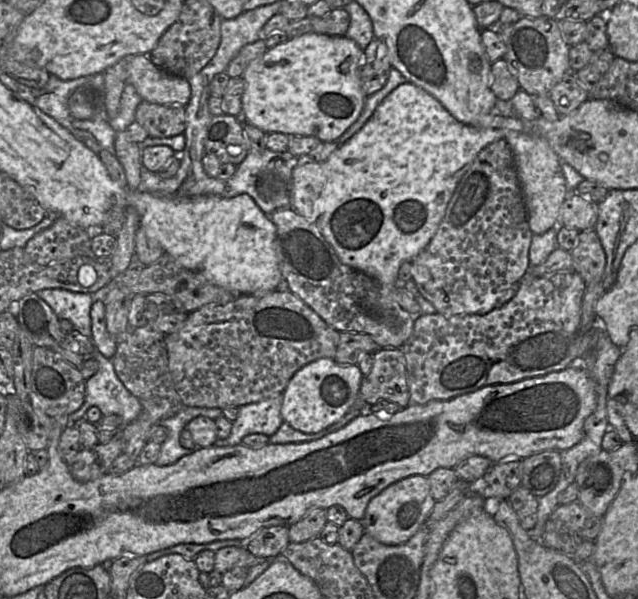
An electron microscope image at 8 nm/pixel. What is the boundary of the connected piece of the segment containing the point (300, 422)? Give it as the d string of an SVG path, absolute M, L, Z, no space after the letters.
M320 358L300 368L283 391L281 417L292 428L314 434L338 422L359 398L363 375L357 365L340 365L330 358Z

